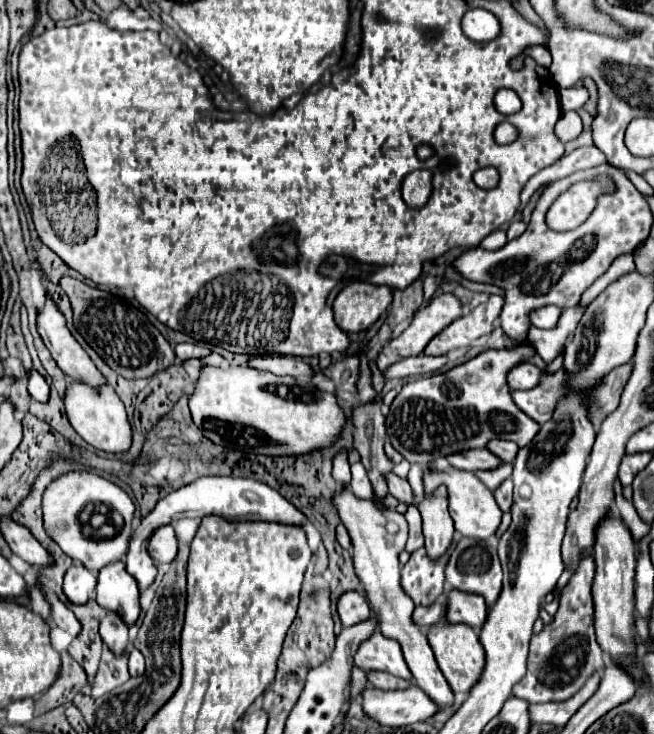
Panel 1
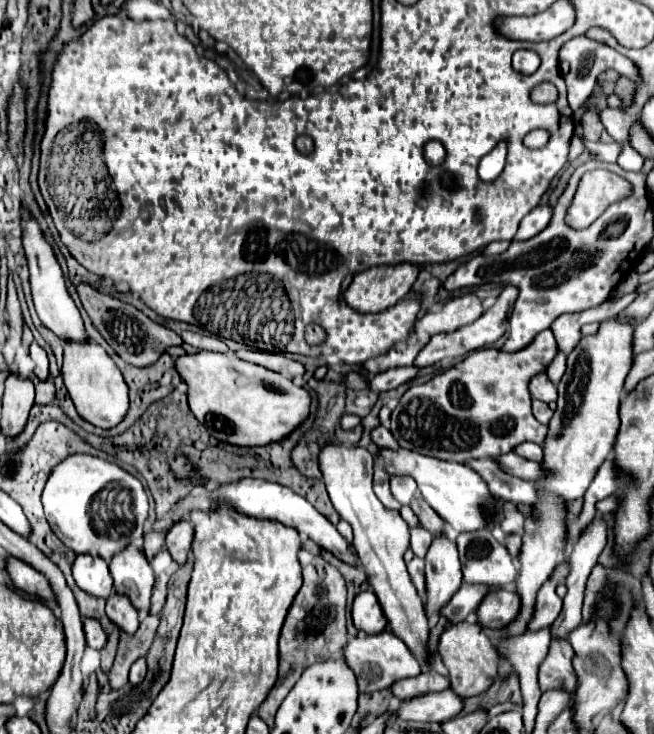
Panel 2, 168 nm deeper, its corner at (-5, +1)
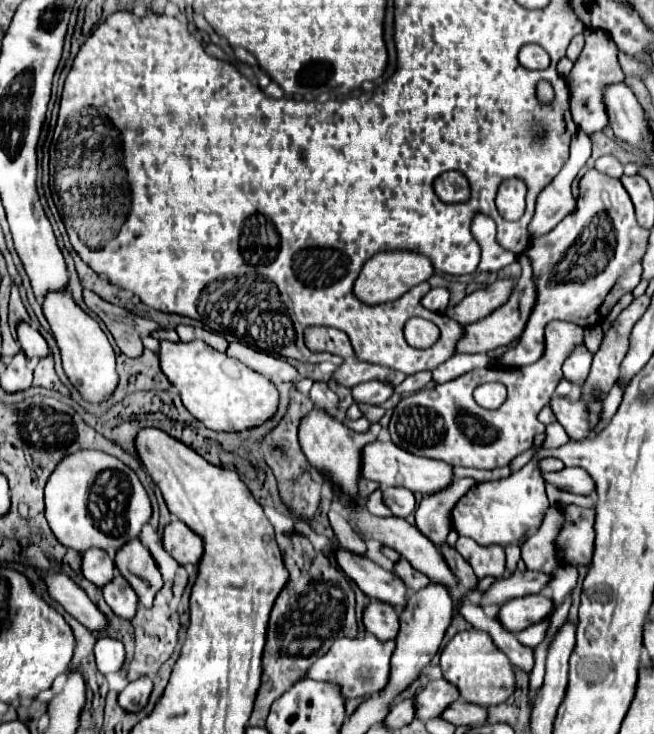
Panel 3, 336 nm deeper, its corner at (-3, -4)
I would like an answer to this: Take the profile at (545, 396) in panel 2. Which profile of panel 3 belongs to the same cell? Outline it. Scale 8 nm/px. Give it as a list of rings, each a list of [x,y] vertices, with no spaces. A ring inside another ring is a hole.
[[[554,395],[550,399],[550,409],[560,421],[560,425],[566,429],[570,439],[584,439],[590,435],[588,425],[588,409],[580,399],[572,397],[558,397]]]

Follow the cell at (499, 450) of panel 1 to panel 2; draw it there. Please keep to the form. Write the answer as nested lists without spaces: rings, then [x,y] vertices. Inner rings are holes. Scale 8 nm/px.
[[[526,442],[526,444],[518,446],[518,448],[514,448],[514,452],[520,454],[520,456],[524,456],[524,458],[536,460],[536,462],[542,462],[542,456],[544,456],[544,448],[538,446],[538,444],[534,444],[534,442]]]

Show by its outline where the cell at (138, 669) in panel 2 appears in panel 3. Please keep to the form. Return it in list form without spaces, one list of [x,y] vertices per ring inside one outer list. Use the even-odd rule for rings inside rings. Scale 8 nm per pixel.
[[[140,677],[136,681],[130,681],[128,687],[120,693],[118,701],[124,709],[128,711],[138,711],[146,705],[148,697],[150,697],[150,691],[152,691],[152,681],[150,677]]]

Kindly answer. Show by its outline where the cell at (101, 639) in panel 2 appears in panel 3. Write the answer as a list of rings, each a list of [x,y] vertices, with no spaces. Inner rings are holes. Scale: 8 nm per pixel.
[[[98,637],[94,655],[100,673],[116,673],[124,661],[124,645],[112,637]]]

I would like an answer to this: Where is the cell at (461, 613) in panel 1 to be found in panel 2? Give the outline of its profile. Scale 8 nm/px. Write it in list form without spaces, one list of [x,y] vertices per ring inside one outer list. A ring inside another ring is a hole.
[[[502,588],[492,590],[478,608],[480,624],[488,630],[506,628],[520,612],[520,596],[518,592],[508,592]]]

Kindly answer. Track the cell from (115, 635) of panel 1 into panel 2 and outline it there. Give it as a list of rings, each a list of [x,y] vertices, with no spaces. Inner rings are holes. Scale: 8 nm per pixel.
[[[110,594],[110,598],[106,600],[106,614],[114,624],[120,626],[120,630],[128,634],[132,634],[138,628],[138,612],[132,606],[130,598],[126,598],[124,594]]]

